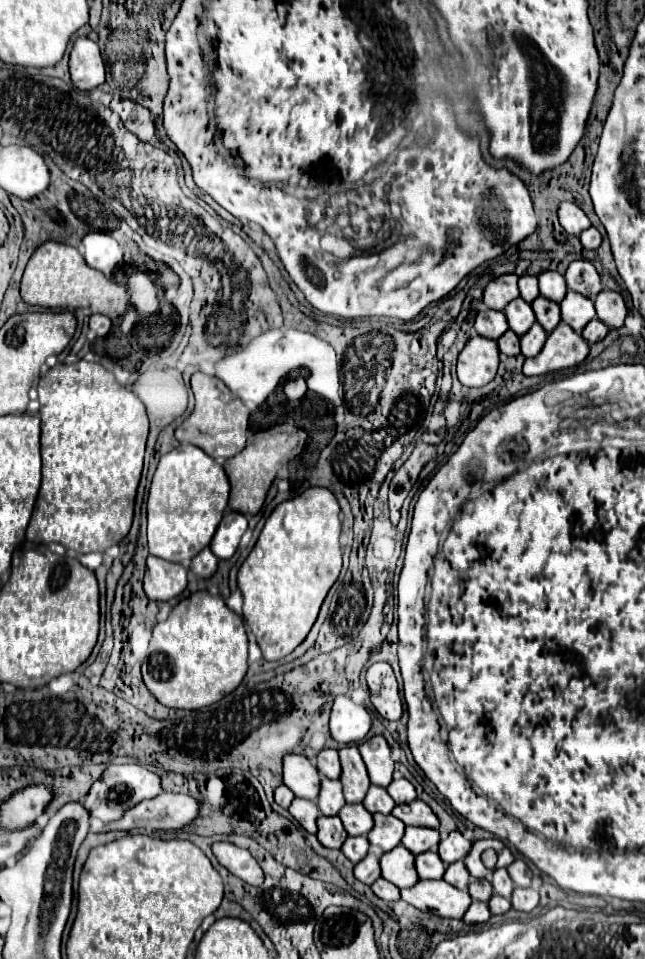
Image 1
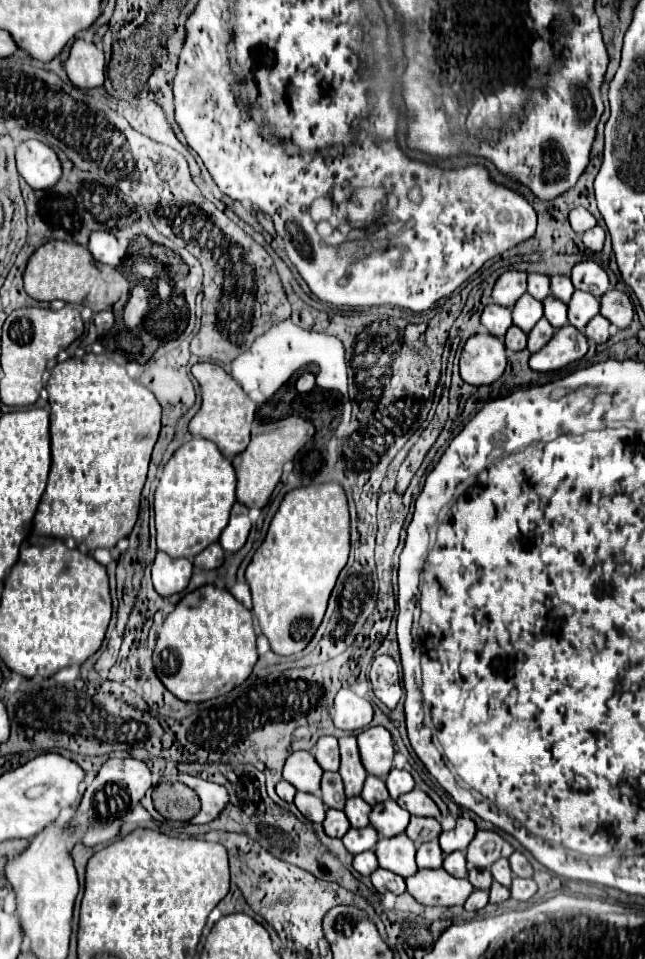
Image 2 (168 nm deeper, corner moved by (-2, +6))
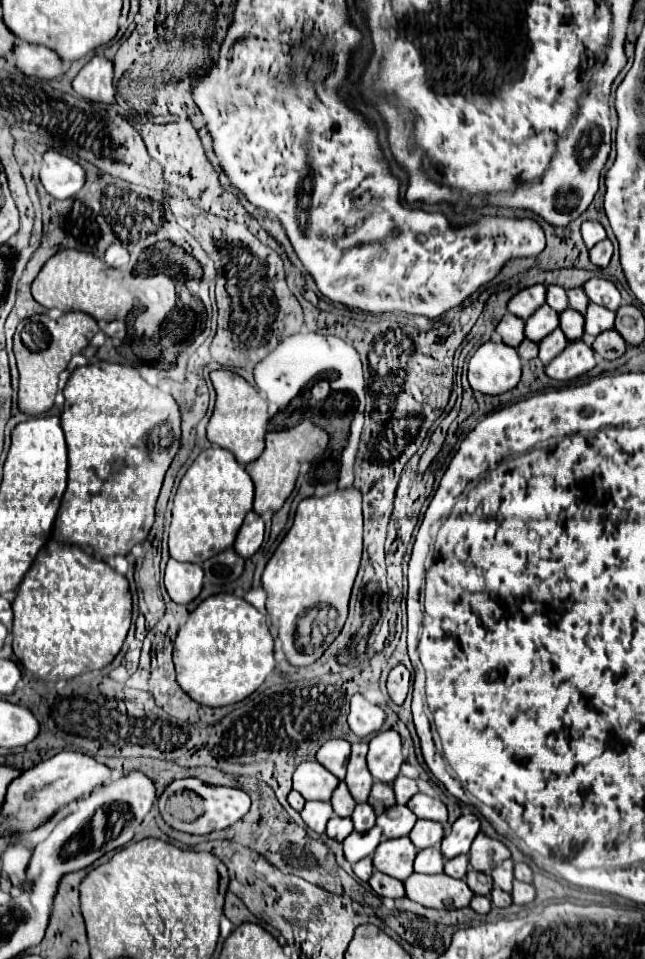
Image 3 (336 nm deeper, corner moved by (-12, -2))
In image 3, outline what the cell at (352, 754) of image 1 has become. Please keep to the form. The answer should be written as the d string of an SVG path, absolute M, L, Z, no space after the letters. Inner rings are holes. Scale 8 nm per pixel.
M367 742L353 744L349 764L347 764L345 784L349 786L349 792L355 798L355 802L367 802L367 796L369 796L371 786L373 786L373 776L367 770L365 756L367 756Z

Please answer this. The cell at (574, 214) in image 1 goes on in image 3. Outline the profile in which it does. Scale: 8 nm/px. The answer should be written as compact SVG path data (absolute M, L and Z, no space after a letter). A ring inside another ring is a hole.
M583 222L581 224L581 234L583 234L583 240L585 240L587 248L593 248L597 242L607 238L605 228L599 222Z

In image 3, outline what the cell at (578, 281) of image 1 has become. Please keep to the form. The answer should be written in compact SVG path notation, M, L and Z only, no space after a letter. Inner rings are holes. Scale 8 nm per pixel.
M591 278L585 286L583 286L585 294L589 296L591 302L599 304L599 306L605 306L613 312L619 310L621 306L621 294L619 290L615 288L615 284L611 280L605 280L605 278Z

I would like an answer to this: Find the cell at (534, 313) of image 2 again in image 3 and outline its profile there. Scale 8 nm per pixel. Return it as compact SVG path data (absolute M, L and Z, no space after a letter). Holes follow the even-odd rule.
M543 304L527 322L525 322L525 336L533 342L541 342L547 334L551 334L559 326L559 314Z

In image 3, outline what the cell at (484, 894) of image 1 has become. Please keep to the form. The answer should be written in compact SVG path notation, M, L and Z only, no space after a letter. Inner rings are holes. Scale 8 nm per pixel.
M469 870L467 872L467 886L475 892L475 894L483 894L489 896L491 888L493 888L493 880L487 874L481 874L477 870Z

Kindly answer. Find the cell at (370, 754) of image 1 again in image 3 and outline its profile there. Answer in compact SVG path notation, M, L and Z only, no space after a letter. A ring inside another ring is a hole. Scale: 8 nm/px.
M395 730L379 732L375 738L371 738L367 766L375 780L393 784L393 780L399 776L401 764L403 764L401 738Z

